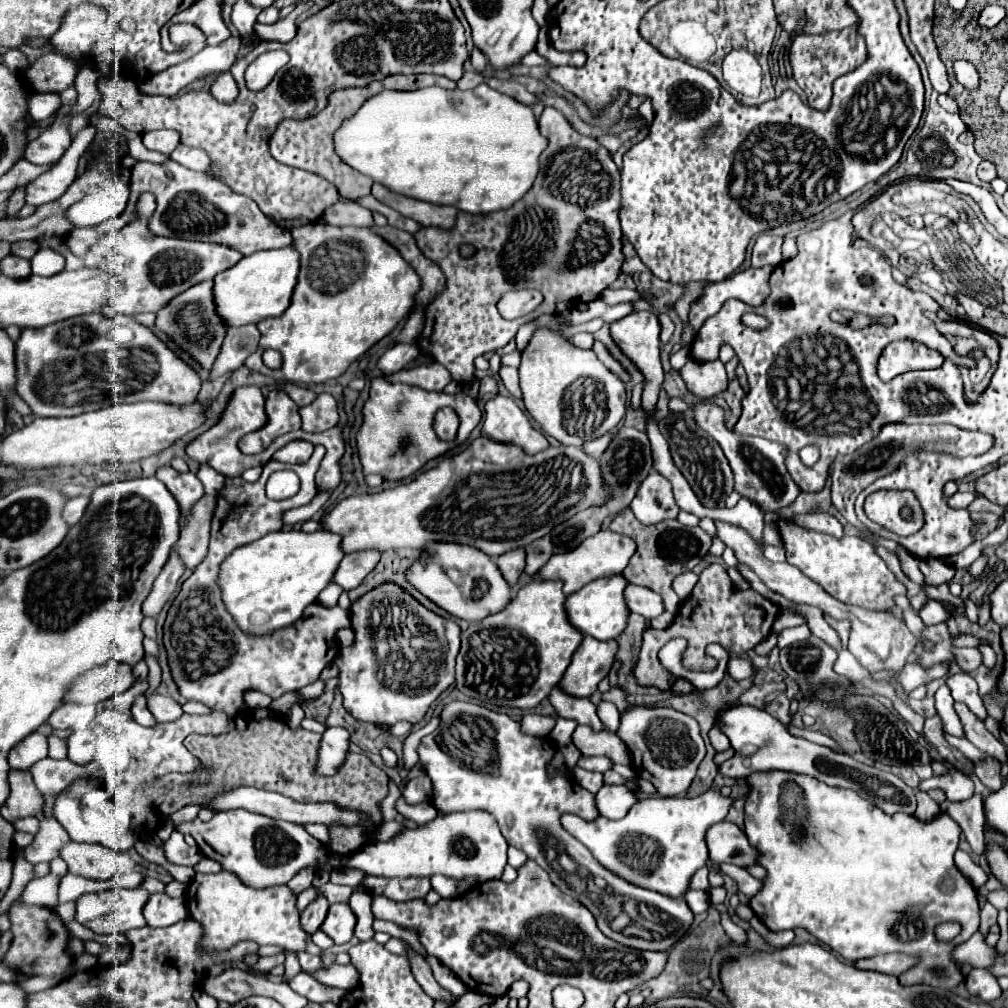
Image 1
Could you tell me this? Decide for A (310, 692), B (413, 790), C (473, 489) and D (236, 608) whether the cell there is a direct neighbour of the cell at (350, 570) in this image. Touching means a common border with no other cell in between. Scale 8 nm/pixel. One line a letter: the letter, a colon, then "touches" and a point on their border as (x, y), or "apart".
A: apart
B: apart
C: touches (365, 549)
D: touches (336, 568)

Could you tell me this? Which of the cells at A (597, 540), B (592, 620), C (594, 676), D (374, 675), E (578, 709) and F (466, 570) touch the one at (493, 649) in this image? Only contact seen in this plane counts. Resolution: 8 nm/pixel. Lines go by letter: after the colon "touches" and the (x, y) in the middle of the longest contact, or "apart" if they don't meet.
A: touches (553, 579)
B: touches (569, 619)
C: touches (571, 659)
D: touches (456, 658)
E: touches (552, 690)
F: touches (496, 612)

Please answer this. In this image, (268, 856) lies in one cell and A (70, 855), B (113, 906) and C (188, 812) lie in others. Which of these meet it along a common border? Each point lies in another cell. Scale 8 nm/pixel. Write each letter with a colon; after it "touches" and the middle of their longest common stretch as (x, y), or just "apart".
A: apart
B: apart
C: touches (186, 820)

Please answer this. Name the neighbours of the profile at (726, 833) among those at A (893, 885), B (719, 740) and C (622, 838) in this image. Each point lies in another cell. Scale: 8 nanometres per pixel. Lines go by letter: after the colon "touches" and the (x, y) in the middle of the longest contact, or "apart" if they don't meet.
A: touches (752, 845)
B: apart
C: touches (704, 837)

